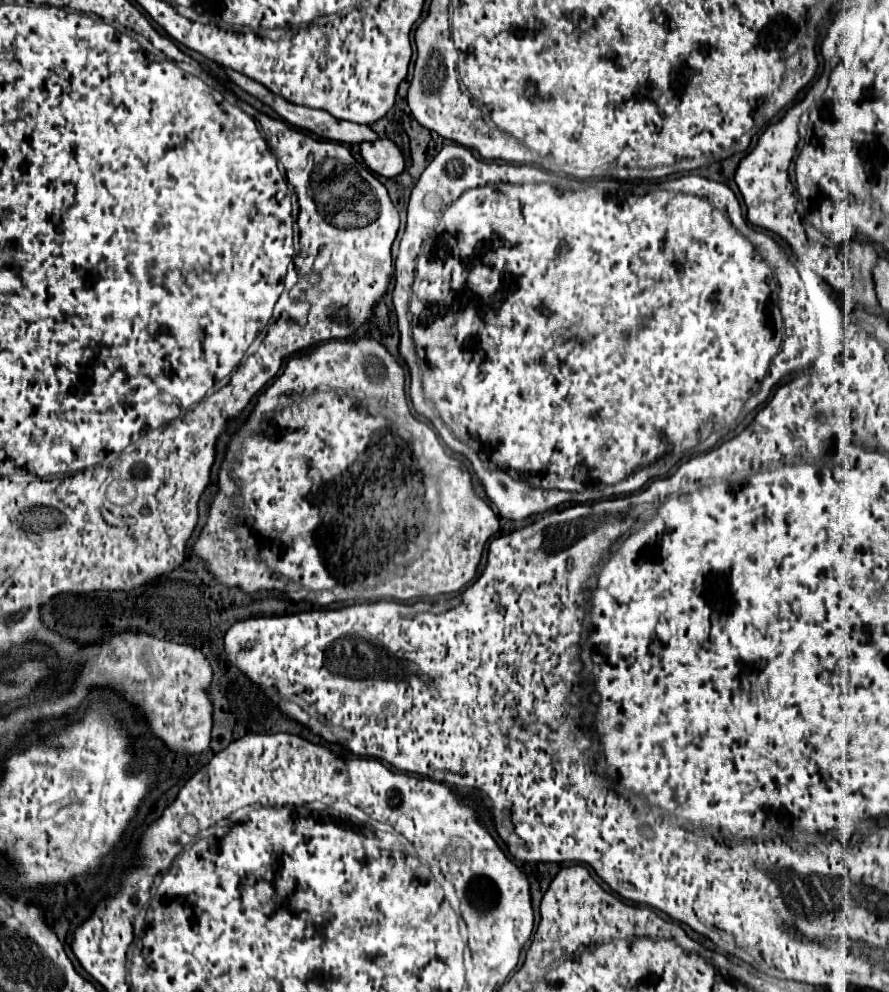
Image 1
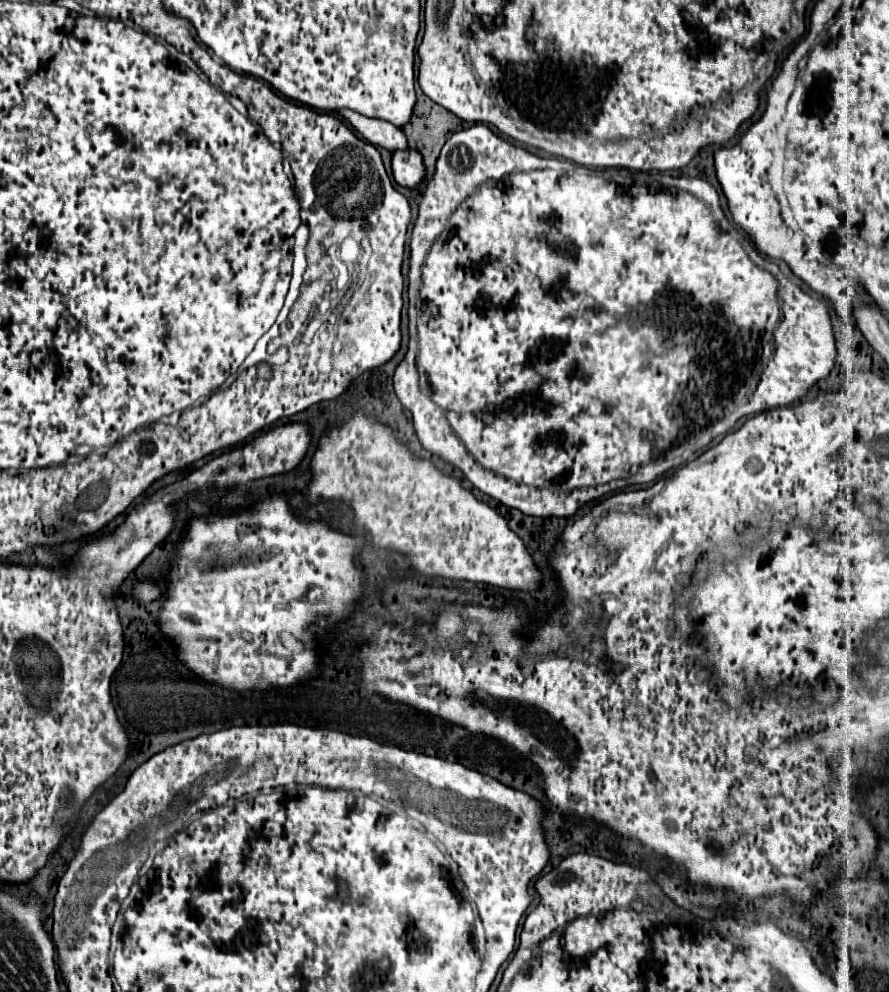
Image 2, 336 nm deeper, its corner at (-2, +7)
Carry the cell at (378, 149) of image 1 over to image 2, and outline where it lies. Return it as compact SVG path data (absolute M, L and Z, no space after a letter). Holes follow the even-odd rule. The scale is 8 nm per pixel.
M416 150L394 152L392 154L392 174L400 186L416 188L426 176L426 166L422 162L422 154Z

